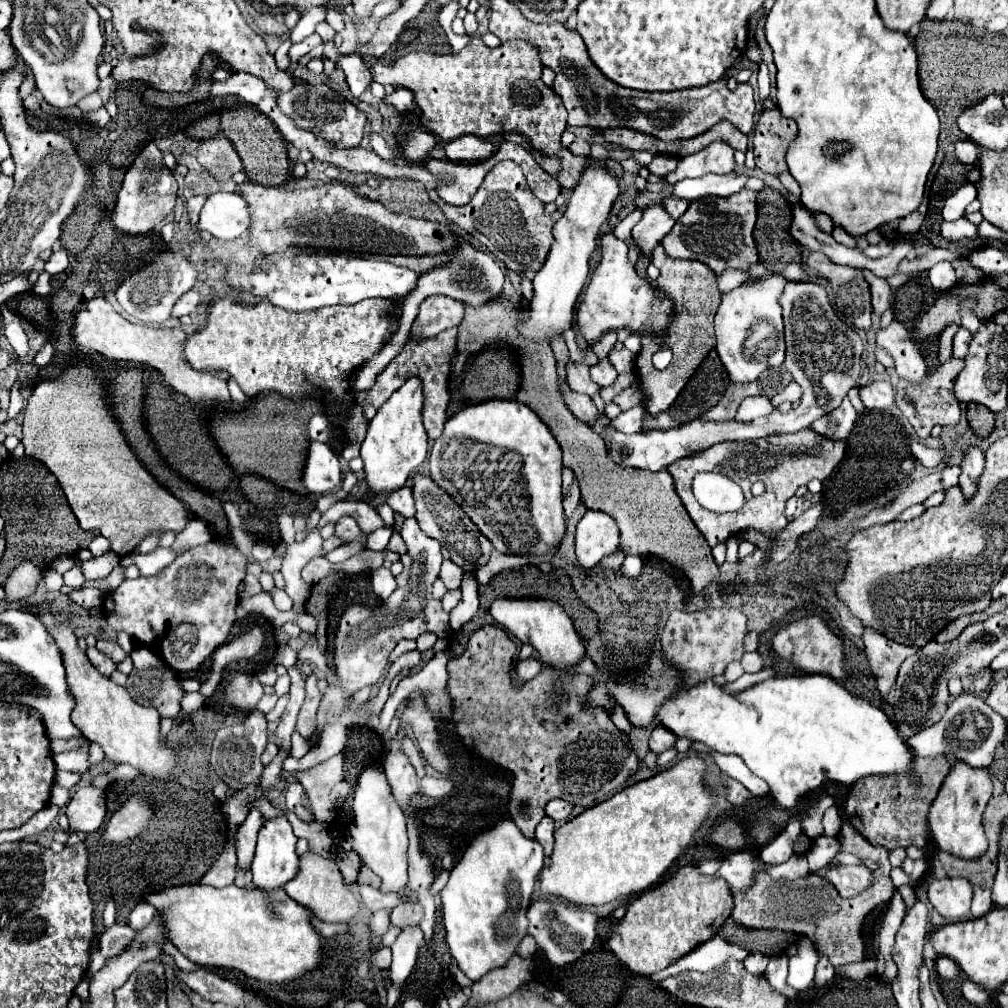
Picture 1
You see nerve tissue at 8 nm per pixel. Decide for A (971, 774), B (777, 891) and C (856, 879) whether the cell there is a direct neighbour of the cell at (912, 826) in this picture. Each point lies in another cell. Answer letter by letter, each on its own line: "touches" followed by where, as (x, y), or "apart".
A: touches (933, 800)
B: touches (864, 837)
C: apart

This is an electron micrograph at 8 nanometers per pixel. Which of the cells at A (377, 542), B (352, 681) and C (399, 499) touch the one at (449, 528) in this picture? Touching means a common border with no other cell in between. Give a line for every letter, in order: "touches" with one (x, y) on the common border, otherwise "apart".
A: apart
B: touches (426, 533)
C: touches (413, 501)

